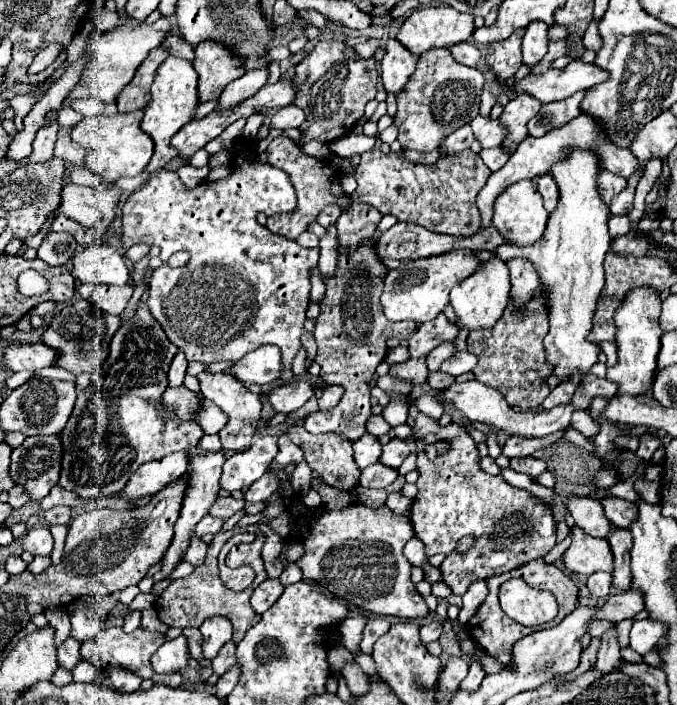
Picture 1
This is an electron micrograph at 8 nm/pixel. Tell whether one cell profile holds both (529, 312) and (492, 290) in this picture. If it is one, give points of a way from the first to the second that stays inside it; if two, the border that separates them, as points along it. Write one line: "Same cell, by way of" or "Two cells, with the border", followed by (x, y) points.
Two cells, with the border (470, 331), (489, 329), (496, 325), (500, 317), (502, 317), (510, 297)

